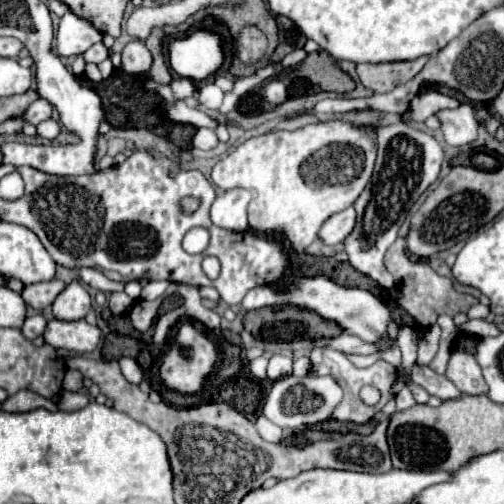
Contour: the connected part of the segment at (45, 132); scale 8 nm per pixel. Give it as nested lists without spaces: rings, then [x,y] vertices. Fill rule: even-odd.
[[[45,120],[45,122],[41,122],[41,124],[37,126],[37,134],[39,134],[41,138],[47,138],[47,140],[57,138],[59,132],[61,132],[61,128],[59,128],[59,124],[57,124],[55,120]]]

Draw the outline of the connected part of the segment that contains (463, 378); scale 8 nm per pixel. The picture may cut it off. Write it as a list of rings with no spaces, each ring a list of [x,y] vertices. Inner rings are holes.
[[[453,352],[445,376],[463,392],[463,394],[485,394],[487,384],[483,380],[481,368],[469,352]]]

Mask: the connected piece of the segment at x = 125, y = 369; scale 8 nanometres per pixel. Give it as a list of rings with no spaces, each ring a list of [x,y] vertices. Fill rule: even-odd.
[[[121,358],[121,360],[119,360],[119,366],[121,366],[123,376],[125,376],[131,384],[139,384],[139,382],[141,382],[143,372],[141,372],[139,364],[137,364],[133,358]]]

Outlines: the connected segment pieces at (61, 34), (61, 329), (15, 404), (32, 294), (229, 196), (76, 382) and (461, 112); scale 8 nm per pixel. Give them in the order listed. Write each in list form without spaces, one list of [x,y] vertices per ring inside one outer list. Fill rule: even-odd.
[[[69,10],[57,28],[57,52],[59,56],[79,56],[93,44],[101,42],[101,38],[103,34],[89,20],[79,18]]]
[[[51,320],[45,328],[43,338],[53,348],[63,348],[63,350],[73,350],[77,354],[85,354],[97,348],[97,344],[101,342],[101,330],[99,326],[91,326],[85,320],[77,320],[77,322]]]
[[[21,390],[3,402],[5,412],[29,412],[29,410],[37,410],[37,408],[45,408],[45,410],[55,412],[57,404],[49,398],[43,398],[35,392],[29,392],[29,390]]]
[[[49,280],[49,282],[37,282],[37,284],[29,284],[25,286],[25,290],[21,292],[23,300],[27,302],[27,306],[35,308],[35,310],[43,310],[45,306],[49,306],[57,294],[65,288],[63,280]]]
[[[233,188],[221,192],[211,206],[211,222],[229,230],[247,230],[247,202],[251,200],[249,190]]]
[[[67,370],[63,378],[63,390],[79,392],[83,388],[83,376],[77,370]]]
[[[469,102],[461,104],[455,110],[441,110],[437,116],[441,120],[441,130],[445,134],[447,144],[467,146],[477,140],[479,122],[477,122],[475,110]]]

